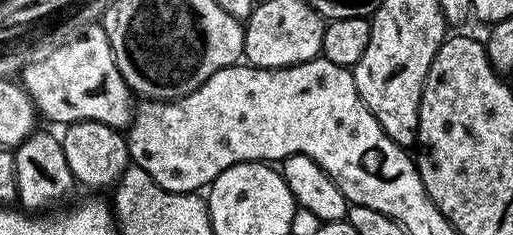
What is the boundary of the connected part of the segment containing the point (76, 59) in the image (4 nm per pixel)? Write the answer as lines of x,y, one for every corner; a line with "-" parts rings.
102,23
92,24
78,38
58,47
49,58
28,65
21,73
21,83
27,97
35,103
36,113
58,126
92,120
123,130
131,123
133,93
125,78
121,78
121,70
117,70

